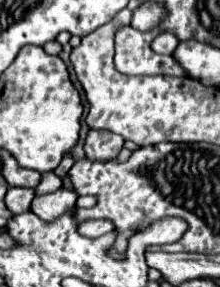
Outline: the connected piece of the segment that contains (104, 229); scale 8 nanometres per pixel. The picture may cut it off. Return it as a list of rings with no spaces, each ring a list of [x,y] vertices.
[[[90,219],[84,221],[78,228],[78,232],[89,238],[97,238],[114,230],[114,225],[111,221],[104,219]]]

